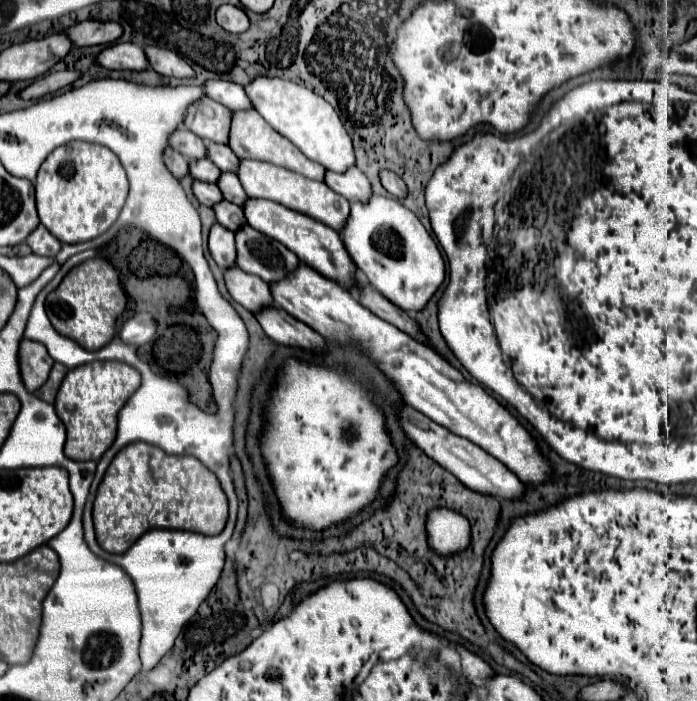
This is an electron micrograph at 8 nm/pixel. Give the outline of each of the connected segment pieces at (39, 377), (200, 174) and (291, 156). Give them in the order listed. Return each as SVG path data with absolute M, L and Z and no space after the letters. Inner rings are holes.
M22 340L20 344L20 368L24 384L30 392L36 392L46 380L52 370L54 360L50 358L48 350L40 342Z
M208 158L204 160L194 160L190 162L190 174L194 180L202 180L202 182L218 182L220 178L220 168L216 168L216 164Z
M240 110L234 112L232 118L232 128L230 128L230 148L236 152L238 158L246 158L246 160L260 160L260 162L270 162L282 168L288 168L292 172L298 172L310 180L324 180L324 172L326 168L322 164L316 164L314 160L306 158L288 138L284 138L282 134L278 134L256 110Z

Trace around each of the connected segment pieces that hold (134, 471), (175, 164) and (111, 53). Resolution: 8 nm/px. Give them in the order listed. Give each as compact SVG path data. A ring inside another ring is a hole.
M132 442L108 466L94 500L98 544L114 554L126 552L144 532L154 528L192 530L216 536L228 520L228 498L216 478L198 458L168 456L158 446Z
M168 148L168 150L164 152L164 162L166 162L168 170L170 170L176 178L188 176L188 162L186 162L186 158L184 158L180 152Z
M120 42L120 44L112 44L110 48L106 48L100 56L98 62L104 68L110 70L132 70L132 72L142 72L148 70L148 58L144 56L144 48L132 42Z

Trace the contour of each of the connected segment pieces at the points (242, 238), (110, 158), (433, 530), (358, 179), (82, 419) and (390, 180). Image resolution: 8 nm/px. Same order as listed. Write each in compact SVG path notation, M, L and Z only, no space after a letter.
M250 226L236 232L236 248L238 268L260 276L268 284L284 280L300 266L300 260L292 250Z
M68 142L44 160L36 178L40 222L66 244L78 244L104 234L118 218L128 196L128 178L118 156L94 142Z
M432 508L426 522L428 546L434 548L438 556L454 556L468 548L470 524L464 514L452 512L448 508Z
M356 166L344 174L326 172L326 184L340 196L346 196L348 202L368 202L372 198L370 180Z
M90 362L68 372L56 396L56 412L68 432L64 446L68 458L100 460L116 438L120 408L140 388L140 382L140 372L124 362Z
M384 170L380 176L382 176L382 178L380 178L380 180L382 180L382 186L384 186L394 198L398 198L398 200L406 198L406 194L408 194L406 190L408 190L408 188L406 188L406 184L404 184L394 172Z

